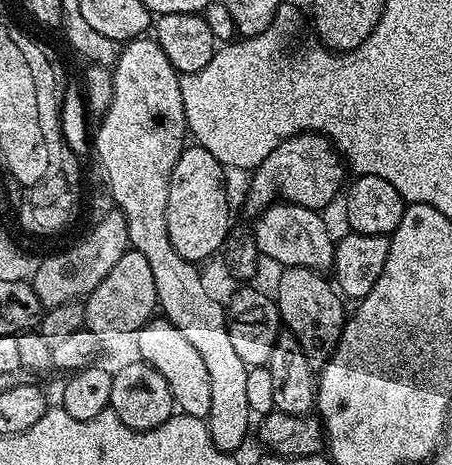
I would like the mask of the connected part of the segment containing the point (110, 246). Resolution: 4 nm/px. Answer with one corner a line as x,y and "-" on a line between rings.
114,208
109,215
96,222
94,229
82,242
77,242
66,254
53,254
50,258
42,257
38,264
38,272
31,281
35,296
39,296
42,307
76,303
84,299
101,283
103,276
115,268
119,256
130,249
127,236
127,220
120,208

